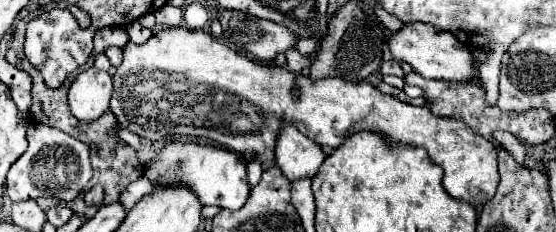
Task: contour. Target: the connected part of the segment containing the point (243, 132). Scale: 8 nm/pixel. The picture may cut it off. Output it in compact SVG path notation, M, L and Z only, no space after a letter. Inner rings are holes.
M164 28L156 32L146 44L126 44L124 62L114 74L114 94L110 102L110 112L118 118L120 126L148 140L168 140L172 136L194 136L218 142L220 146L238 152L246 160L268 162L274 160L274 146L280 134L280 126L284 122L298 128L306 138L314 140L320 146L328 146L332 150L340 148L346 138L356 132L368 130L380 134L388 146L396 148L398 142L412 142L414 146L422 146L428 150L434 164L444 168L444 188L452 198L464 200L476 208L484 206L496 194L498 186L498 162L496 148L492 142L474 130L468 130L464 122L456 122L450 118L436 118L430 114L428 106L418 108L406 102L400 102L394 96L382 94L370 82L348 82L342 78L322 78L310 80L304 74L294 74L288 68L268 66L260 62L252 62L244 54L238 54L230 46L218 42L210 34L202 30L188 28ZM292 90L298 90L298 96L292 96Z

